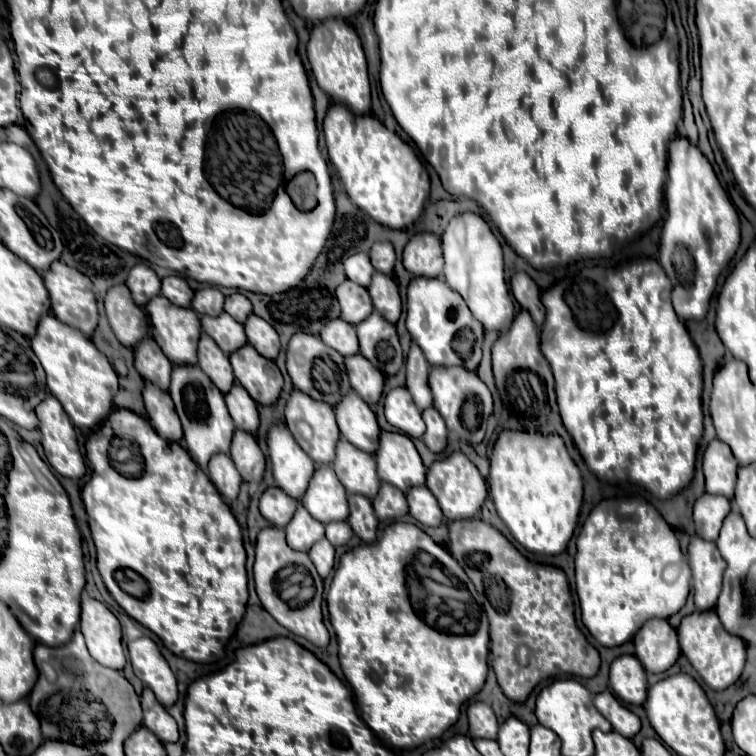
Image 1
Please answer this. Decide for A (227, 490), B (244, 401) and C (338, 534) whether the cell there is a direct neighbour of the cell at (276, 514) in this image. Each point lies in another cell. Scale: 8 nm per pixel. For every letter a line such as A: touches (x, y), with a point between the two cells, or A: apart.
A: apart
B: apart
C: apart

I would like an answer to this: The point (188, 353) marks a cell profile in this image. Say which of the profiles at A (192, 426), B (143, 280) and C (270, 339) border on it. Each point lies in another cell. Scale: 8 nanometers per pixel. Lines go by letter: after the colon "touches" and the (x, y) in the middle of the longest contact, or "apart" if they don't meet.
A: touches (185, 365)
B: touches (151, 299)
C: apart

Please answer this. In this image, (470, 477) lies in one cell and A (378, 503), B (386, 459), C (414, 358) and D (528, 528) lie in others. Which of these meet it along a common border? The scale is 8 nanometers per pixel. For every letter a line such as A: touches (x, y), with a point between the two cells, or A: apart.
A: apart
B: touches (426, 476)
C: apart
D: touches (488, 488)

